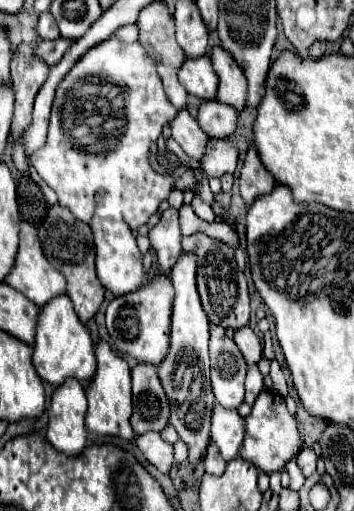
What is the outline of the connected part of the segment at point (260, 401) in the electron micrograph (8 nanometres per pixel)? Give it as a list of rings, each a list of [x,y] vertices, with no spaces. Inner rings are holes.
[[[264,389],[252,405],[252,413],[246,417],[246,435],[240,447],[240,457],[254,463],[262,473],[270,475],[276,471],[282,473],[286,469],[286,463],[296,459],[300,447],[302,439],[298,433],[298,423],[294,415],[288,413],[284,397],[274,389]]]

